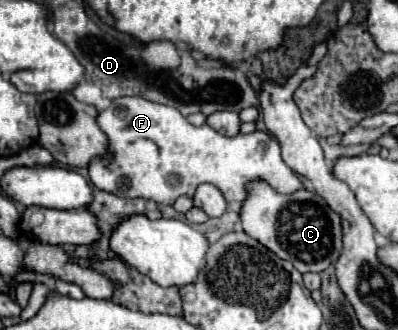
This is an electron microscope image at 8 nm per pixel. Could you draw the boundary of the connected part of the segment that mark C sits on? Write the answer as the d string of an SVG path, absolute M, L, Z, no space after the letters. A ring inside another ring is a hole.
M252 180L240 210L240 220L248 236L264 244L282 260L292 262L302 274L324 272L340 258L344 238L342 218L318 192L296 190L292 194L280 194L270 184L264 184L264 180Z

